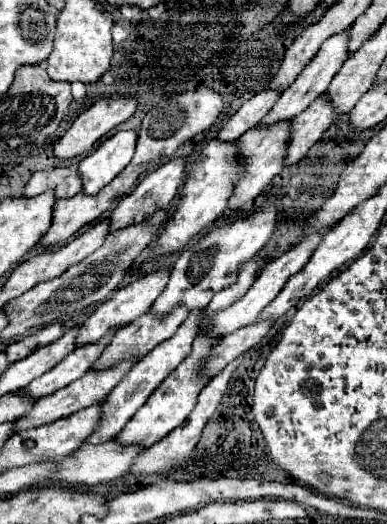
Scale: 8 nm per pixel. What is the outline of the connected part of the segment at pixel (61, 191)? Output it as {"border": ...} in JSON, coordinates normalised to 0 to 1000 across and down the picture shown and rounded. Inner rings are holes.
{"border":[[[142,319],[127,326],[96,326],[65,353],[54,372],[101,372],[111,365],[142,365],[147,380],[189,376],[209,365],[209,342],[204,330],[189,319]]]}

